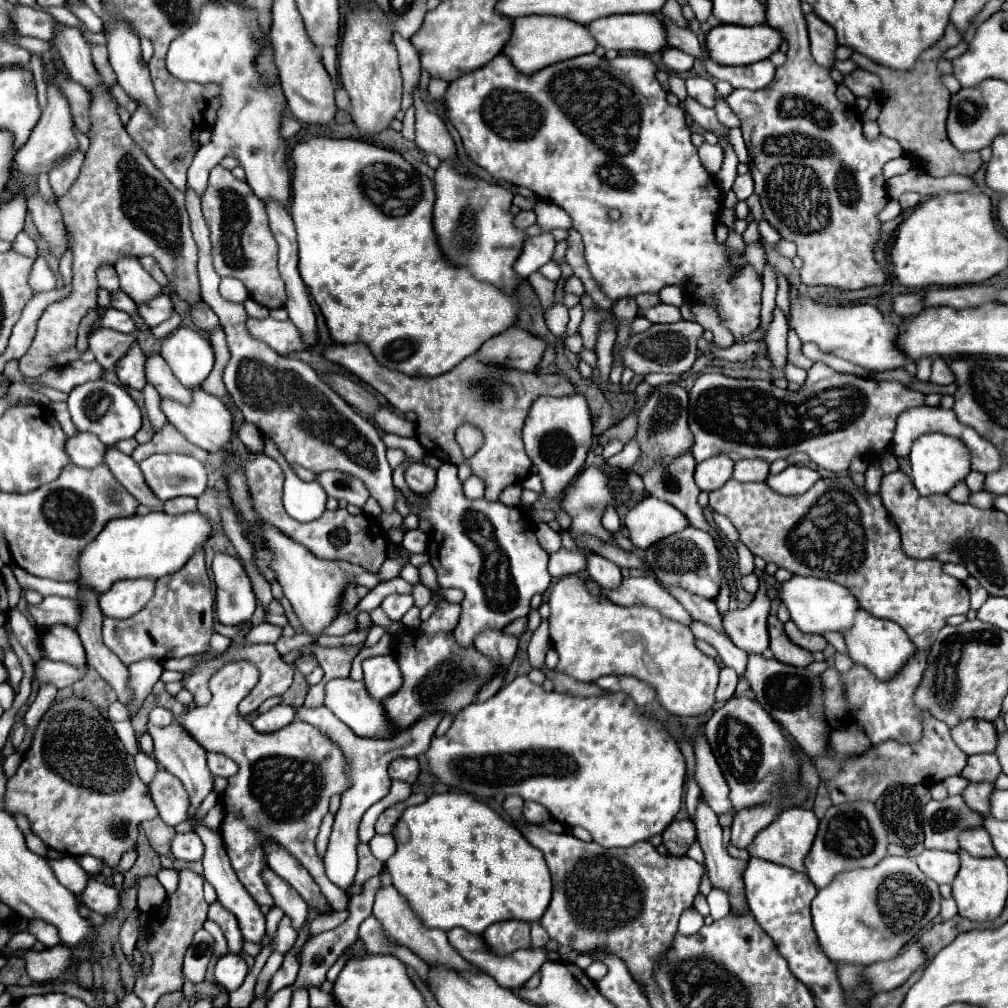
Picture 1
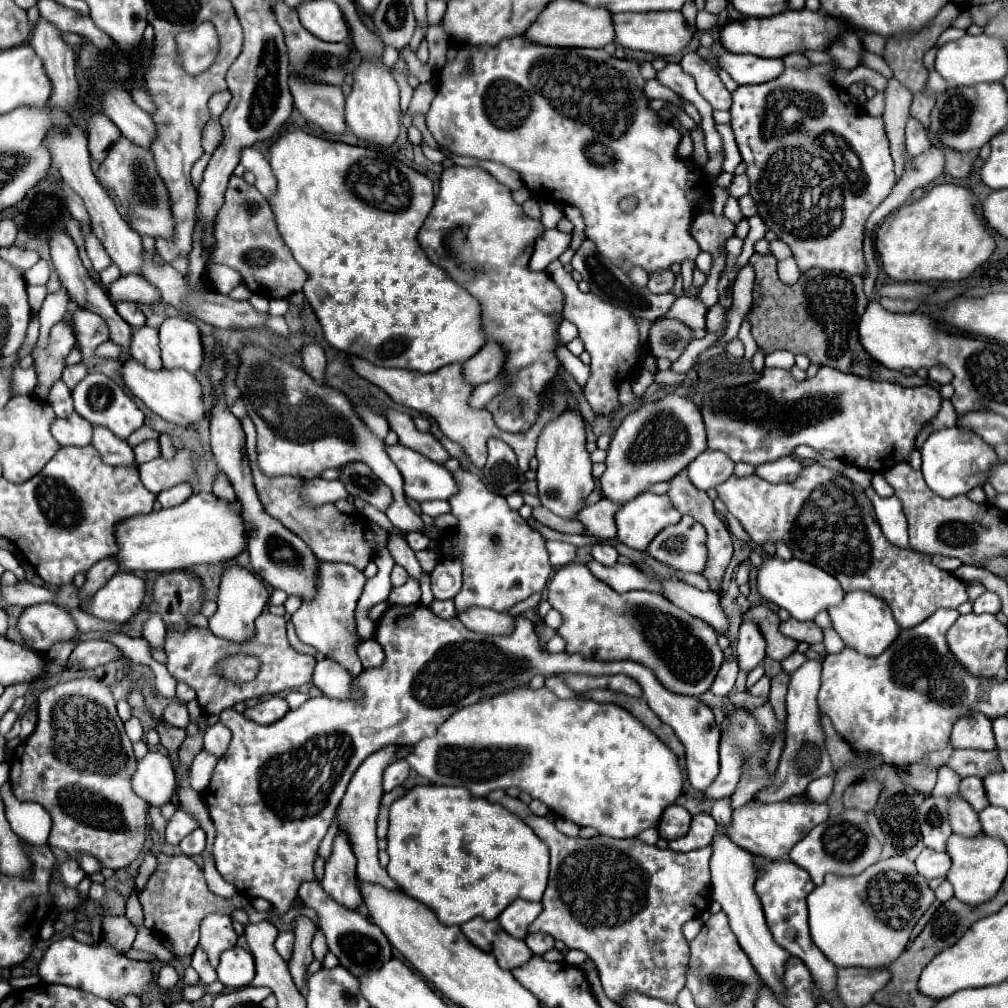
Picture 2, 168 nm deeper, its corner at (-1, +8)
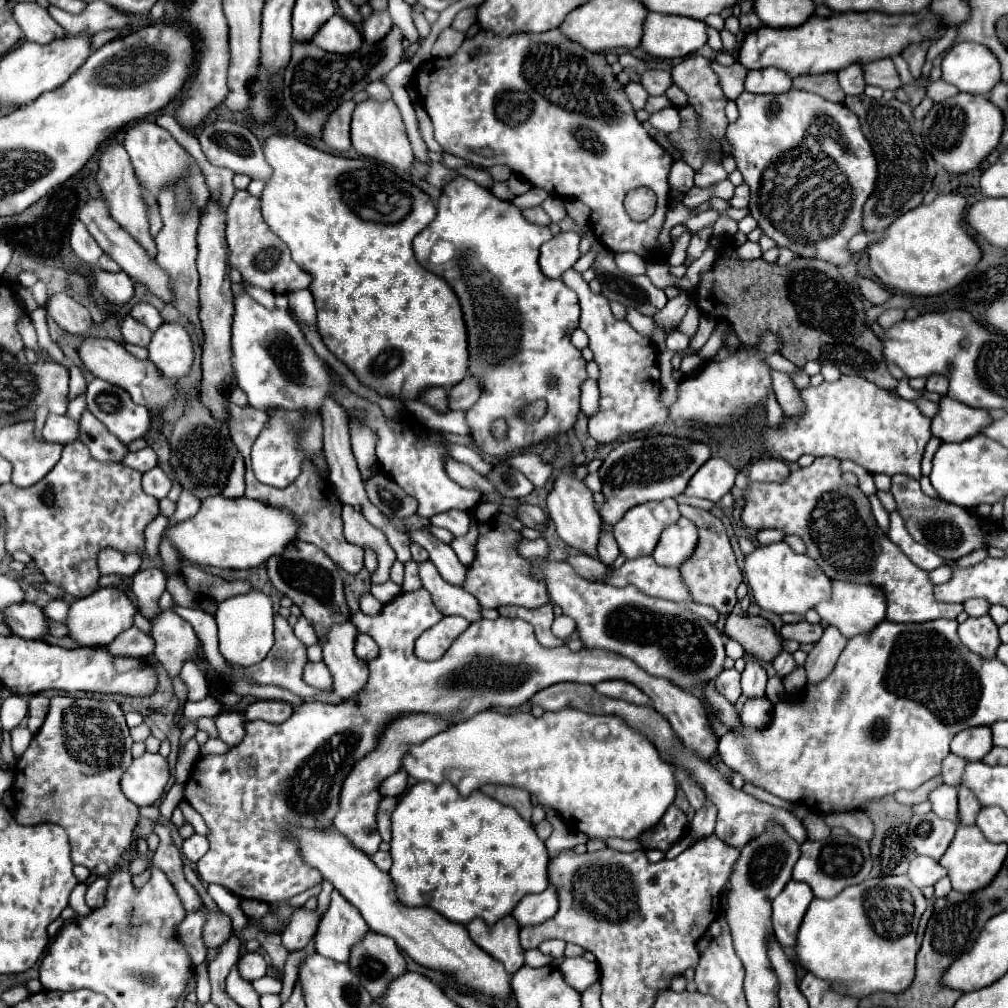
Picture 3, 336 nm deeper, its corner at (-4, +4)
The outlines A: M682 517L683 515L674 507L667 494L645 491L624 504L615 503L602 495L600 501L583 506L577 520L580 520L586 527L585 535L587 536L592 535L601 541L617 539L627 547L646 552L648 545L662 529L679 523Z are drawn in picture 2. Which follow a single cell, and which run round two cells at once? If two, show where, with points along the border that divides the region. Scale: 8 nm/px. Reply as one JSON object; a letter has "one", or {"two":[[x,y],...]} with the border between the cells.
{"A":{"two":[[622,504],[614,516],[616,538]]}}

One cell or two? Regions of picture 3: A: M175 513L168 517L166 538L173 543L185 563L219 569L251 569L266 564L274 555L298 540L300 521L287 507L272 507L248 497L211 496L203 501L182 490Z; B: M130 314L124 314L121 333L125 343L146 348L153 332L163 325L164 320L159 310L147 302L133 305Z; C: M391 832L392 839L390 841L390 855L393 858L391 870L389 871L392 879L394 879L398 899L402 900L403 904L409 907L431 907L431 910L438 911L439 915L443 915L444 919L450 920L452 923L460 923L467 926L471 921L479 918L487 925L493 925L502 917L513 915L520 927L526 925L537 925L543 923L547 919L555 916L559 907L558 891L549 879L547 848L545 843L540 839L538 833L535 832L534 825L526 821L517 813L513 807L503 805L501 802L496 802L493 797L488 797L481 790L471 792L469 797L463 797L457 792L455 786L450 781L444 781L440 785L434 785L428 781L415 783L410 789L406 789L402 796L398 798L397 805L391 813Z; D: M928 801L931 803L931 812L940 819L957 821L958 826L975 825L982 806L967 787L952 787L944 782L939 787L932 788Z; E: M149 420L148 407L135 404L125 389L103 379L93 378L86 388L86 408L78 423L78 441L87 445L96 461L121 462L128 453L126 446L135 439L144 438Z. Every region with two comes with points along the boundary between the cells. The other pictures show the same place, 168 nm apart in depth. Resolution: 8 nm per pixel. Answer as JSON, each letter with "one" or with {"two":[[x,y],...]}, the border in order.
{"A":{"two":[[202,501],[194,515],[181,522],[176,522],[168,528]]},"B":{"two":[[129,314],[142,322],[151,332]]},"C":{"two":[[549,879],[546,887],[539,892],[525,894],[516,903],[511,913]]},"D":{"two":[[958,787],[955,795],[957,820]]},"E":{"two":[[85,408],[105,427],[125,446]]}}

